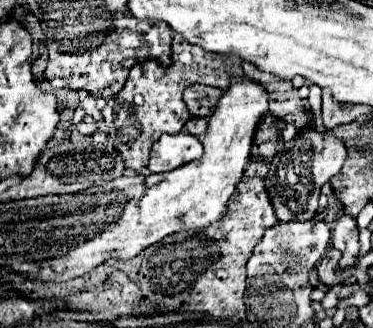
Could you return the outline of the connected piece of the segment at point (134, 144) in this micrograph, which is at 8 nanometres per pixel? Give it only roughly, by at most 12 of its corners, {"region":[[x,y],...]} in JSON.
{"region":[[172,39],[172,65],[134,65],[102,109],[124,165],[142,171],[180,133],[192,83],[226,89],[234,55]]}

